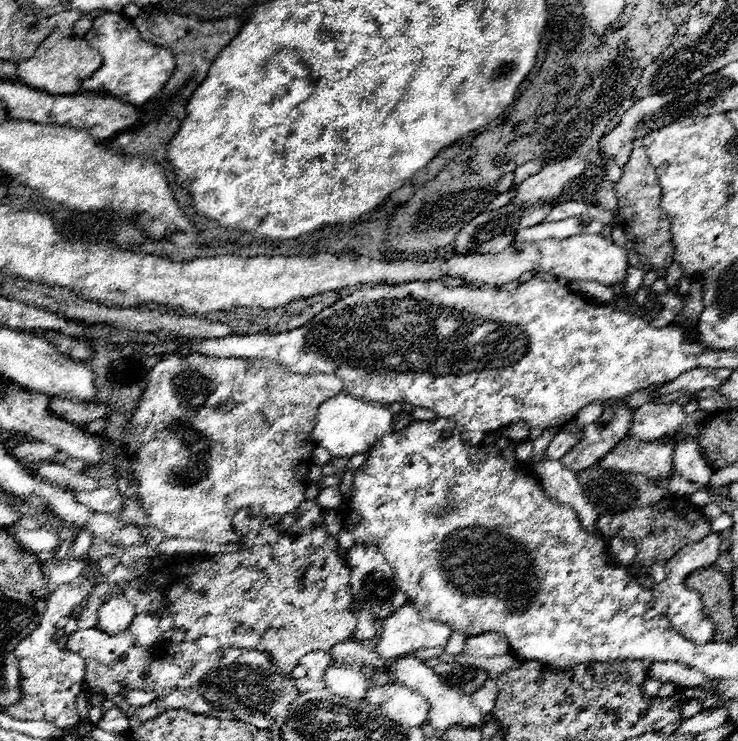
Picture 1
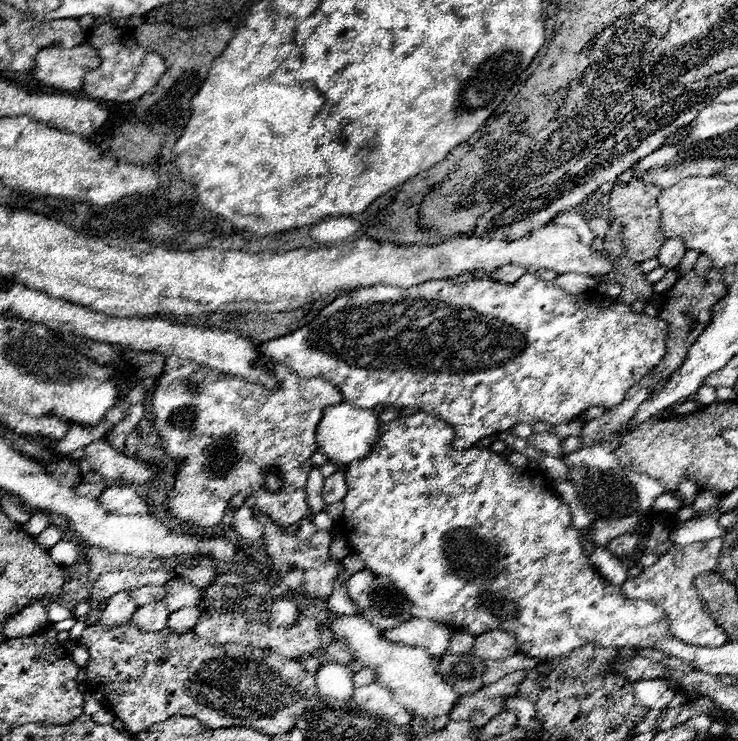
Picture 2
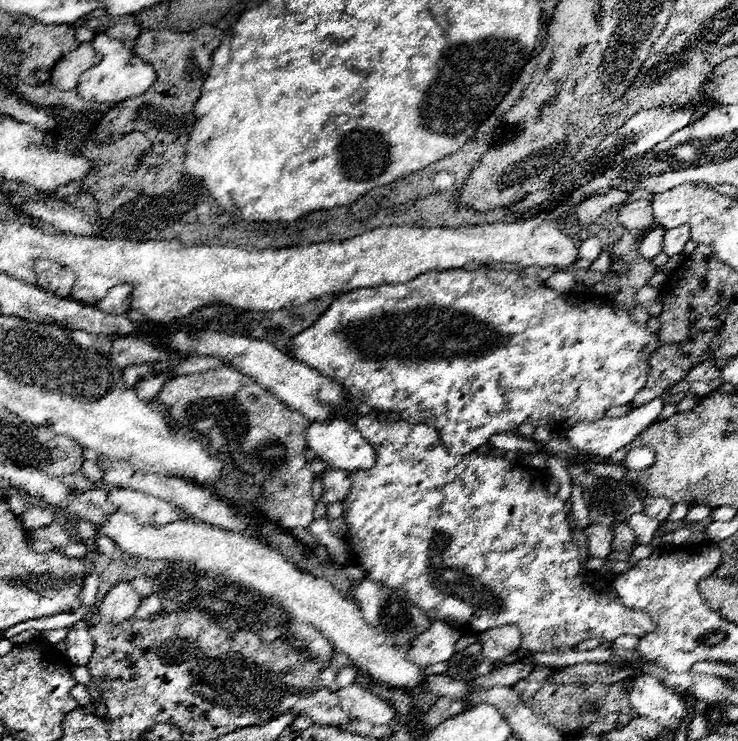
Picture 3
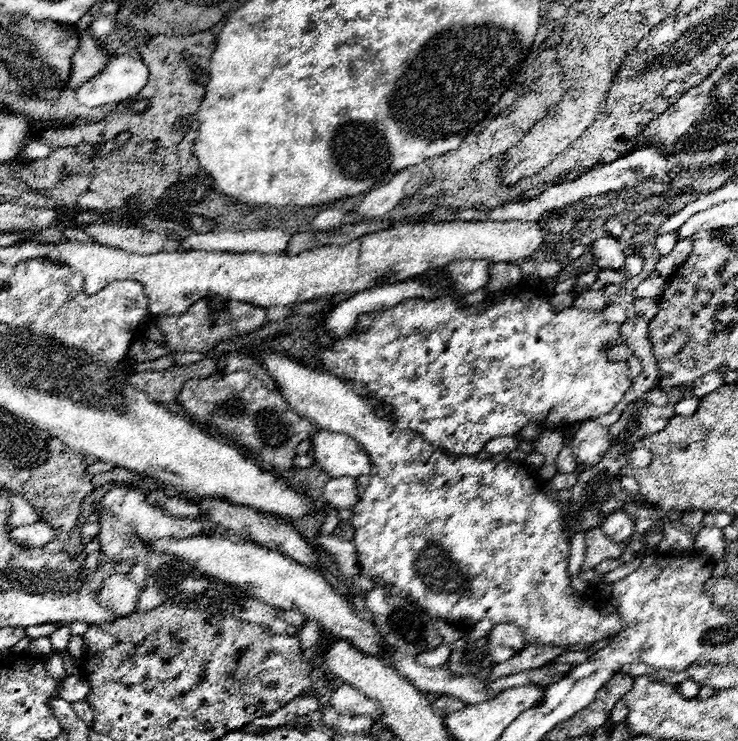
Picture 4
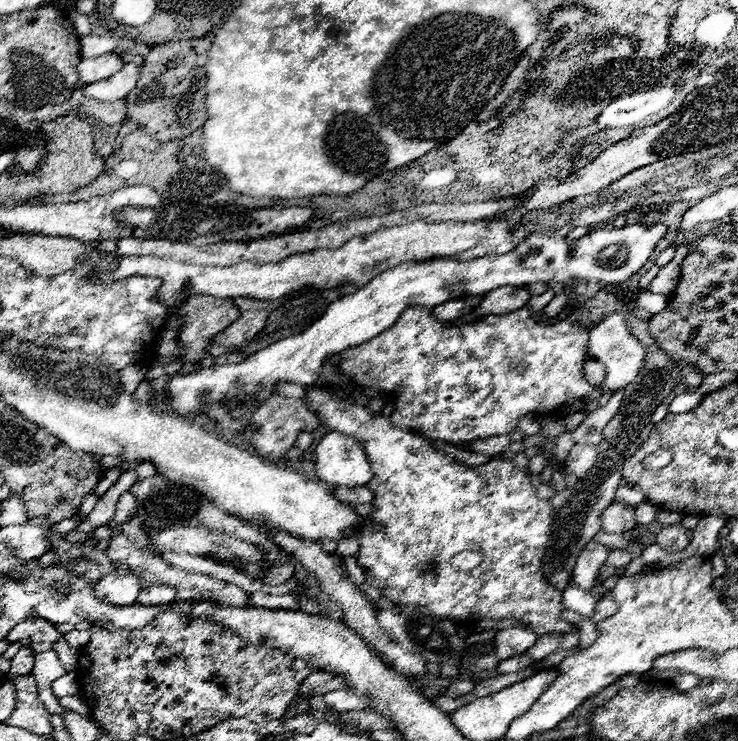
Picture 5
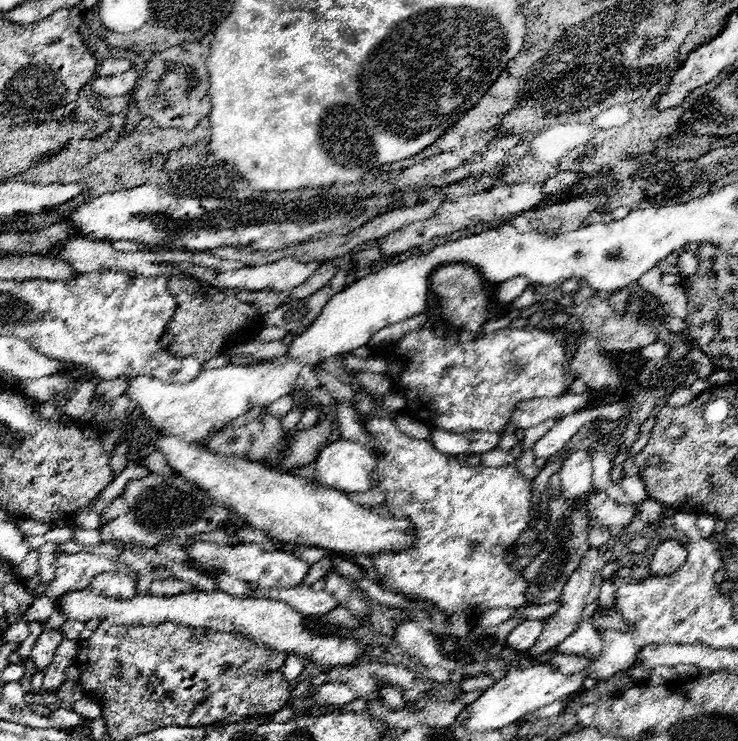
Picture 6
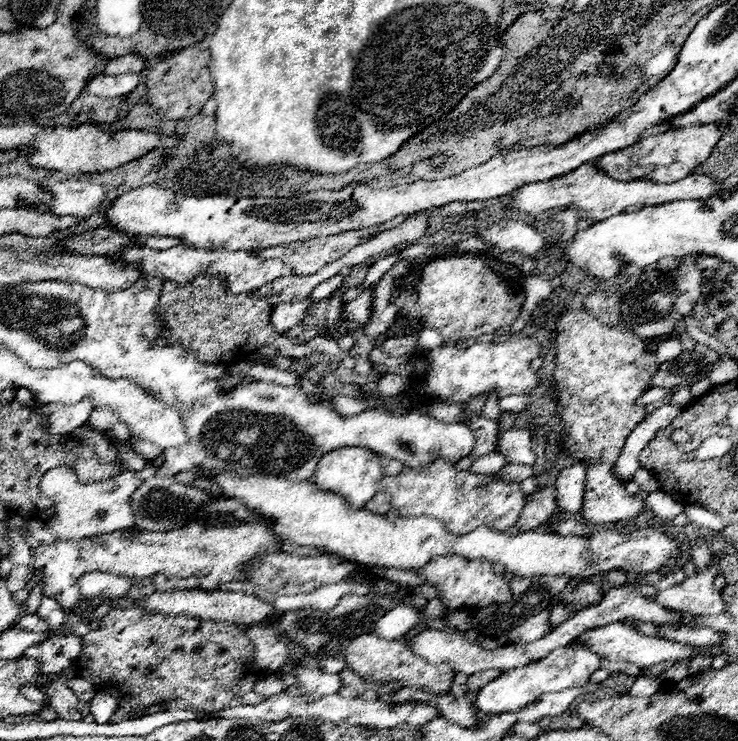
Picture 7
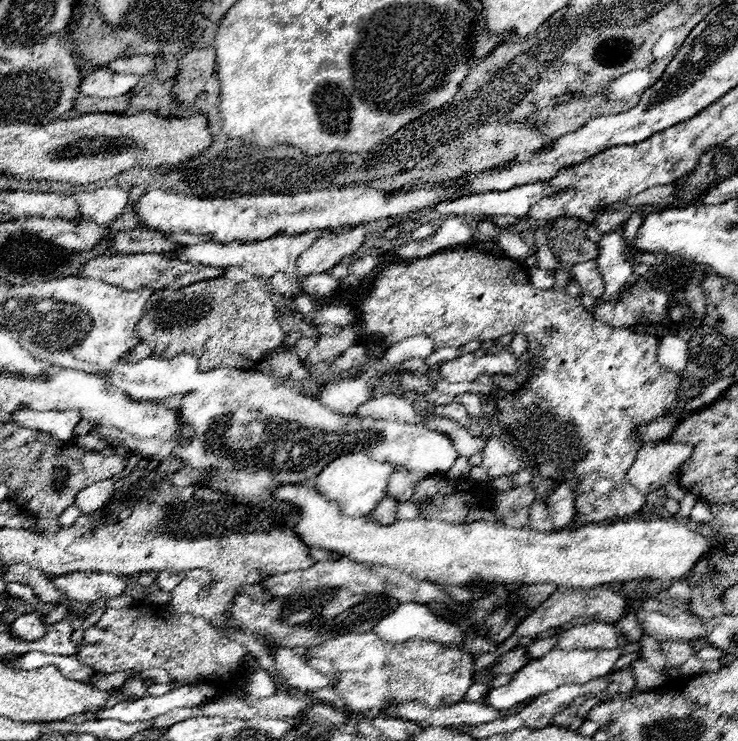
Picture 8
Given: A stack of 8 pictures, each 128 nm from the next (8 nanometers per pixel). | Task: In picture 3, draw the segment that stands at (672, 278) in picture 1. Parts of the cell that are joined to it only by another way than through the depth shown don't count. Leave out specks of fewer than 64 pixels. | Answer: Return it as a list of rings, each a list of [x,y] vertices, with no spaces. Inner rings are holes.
[[[678,226],[678,228],[672,228],[664,234],[664,240],[662,240],[662,250],[668,258],[672,258],[674,254],[680,254],[686,246],[686,242],[690,240],[690,228],[684,226]]]

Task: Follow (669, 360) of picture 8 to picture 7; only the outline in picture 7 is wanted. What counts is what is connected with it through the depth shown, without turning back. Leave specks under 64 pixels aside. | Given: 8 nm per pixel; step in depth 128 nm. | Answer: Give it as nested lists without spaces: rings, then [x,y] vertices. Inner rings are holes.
[[[670,338],[670,340],[664,340],[664,342],[662,342],[662,344],[656,348],[654,356],[656,356],[656,358],[658,358],[658,362],[662,364],[662,362],[666,362],[666,360],[672,360],[672,358],[676,358],[680,352],[682,352],[680,340],[676,340],[676,338]]]

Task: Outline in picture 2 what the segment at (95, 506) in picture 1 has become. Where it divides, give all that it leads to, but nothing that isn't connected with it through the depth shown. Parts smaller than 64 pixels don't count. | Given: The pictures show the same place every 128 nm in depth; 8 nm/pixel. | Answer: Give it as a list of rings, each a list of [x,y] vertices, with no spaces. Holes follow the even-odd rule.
[[[108,486],[100,496],[98,504],[102,504],[110,512],[120,512],[120,514],[148,514],[148,504],[142,494],[138,494],[136,488],[132,486]]]

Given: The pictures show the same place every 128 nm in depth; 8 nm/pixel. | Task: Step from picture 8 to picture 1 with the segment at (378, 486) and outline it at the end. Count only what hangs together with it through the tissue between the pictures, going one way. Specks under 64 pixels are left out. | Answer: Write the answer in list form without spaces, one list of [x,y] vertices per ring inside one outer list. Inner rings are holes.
[[[344,392],[328,398],[316,412],[316,424],[312,430],[312,440],[316,446],[322,446],[330,456],[352,458],[366,452],[382,434],[390,434],[394,428],[394,412],[384,404],[370,404],[362,398],[348,396]]]

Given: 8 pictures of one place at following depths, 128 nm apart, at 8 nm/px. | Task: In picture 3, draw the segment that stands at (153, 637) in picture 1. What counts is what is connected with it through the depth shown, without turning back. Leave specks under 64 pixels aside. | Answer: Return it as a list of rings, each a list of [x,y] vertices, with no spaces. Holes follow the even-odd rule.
[[[148,596],[148,598],[144,598],[142,600],[142,604],[140,604],[140,608],[138,608],[138,612],[134,614],[134,618],[144,618],[144,620],[150,620],[150,618],[154,618],[158,612],[162,610],[162,604],[160,604],[160,598],[158,596]]]

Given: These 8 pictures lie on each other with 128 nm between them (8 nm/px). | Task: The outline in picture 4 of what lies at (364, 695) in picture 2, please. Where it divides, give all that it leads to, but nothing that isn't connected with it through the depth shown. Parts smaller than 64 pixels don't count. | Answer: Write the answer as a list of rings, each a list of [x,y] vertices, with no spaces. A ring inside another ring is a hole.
[[[342,684],[340,688],[334,690],[332,704],[334,704],[334,708],[338,708],[338,712],[342,712],[346,716],[370,716],[374,720],[378,720],[382,716],[378,704],[350,684]]]

